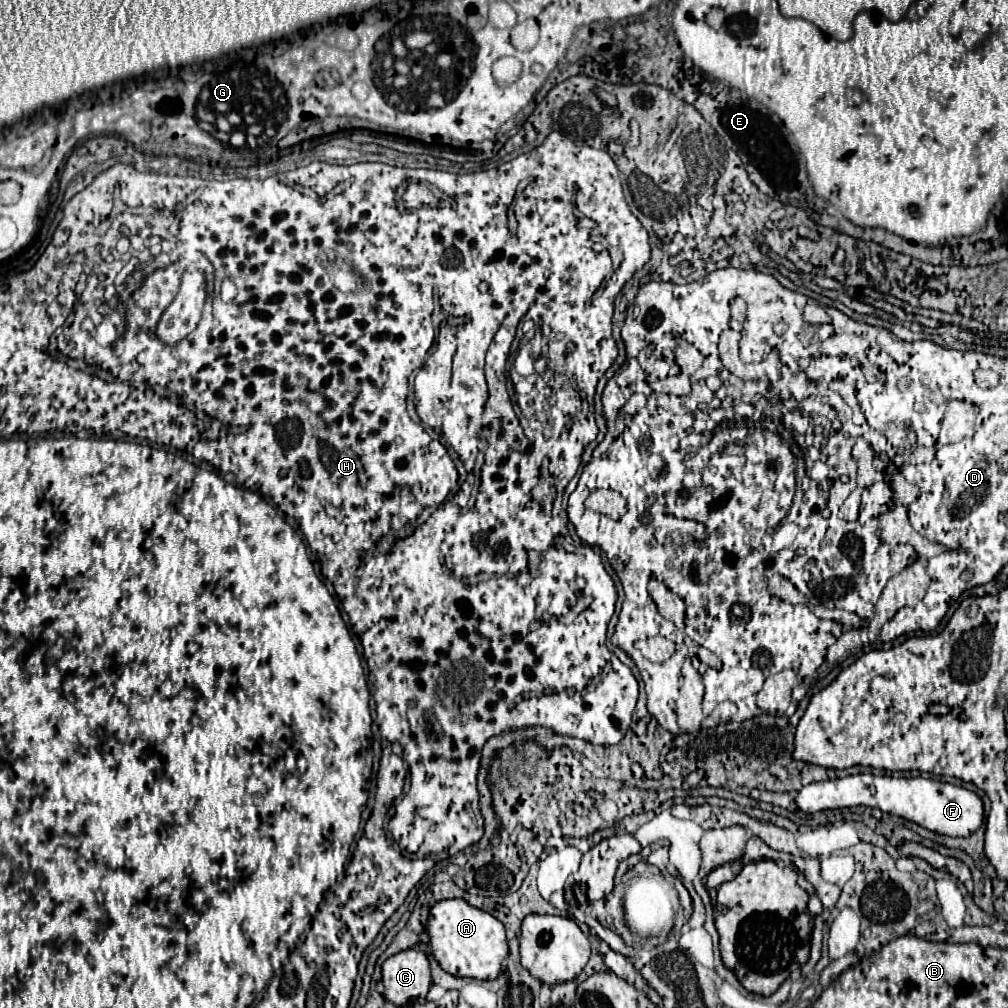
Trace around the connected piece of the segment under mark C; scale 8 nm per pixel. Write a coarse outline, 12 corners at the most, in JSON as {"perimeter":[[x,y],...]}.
{"perimeter":[[409,948],[383,964],[383,996],[423,1002],[431,988],[427,954]]}

